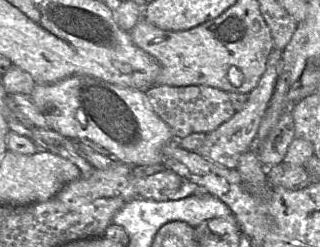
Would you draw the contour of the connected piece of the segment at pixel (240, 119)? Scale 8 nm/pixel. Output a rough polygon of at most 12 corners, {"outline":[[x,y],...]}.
{"outline":[[273,49],[243,109],[206,133],[198,155],[234,169],[253,148],[283,50]]}

